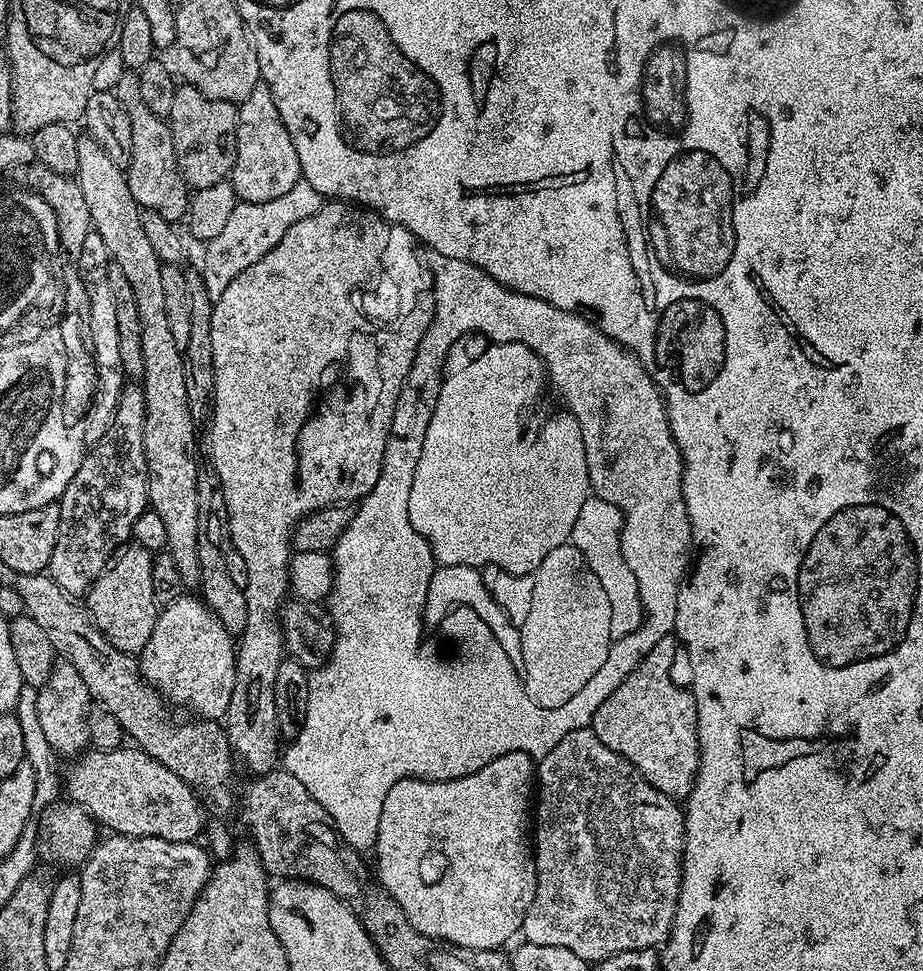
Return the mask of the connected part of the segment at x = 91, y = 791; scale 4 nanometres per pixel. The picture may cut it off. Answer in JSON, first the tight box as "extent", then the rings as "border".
{"extent":[62,746,206,841],"border":[[[121,746],[112,751],[91,749],[71,764],[73,765],[62,776],[67,799],[91,813],[93,819],[99,825],[110,828],[108,830],[111,833],[130,837],[158,837],[167,841],[195,841],[203,833],[206,818],[202,816],[195,789],[182,782],[182,778],[169,767],[162,766],[140,749],[134,746]]]}

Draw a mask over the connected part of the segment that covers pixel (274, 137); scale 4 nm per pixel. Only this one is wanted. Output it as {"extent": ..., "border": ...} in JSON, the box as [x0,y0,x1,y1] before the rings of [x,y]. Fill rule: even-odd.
{"extent":[230,82,302,202],"border":[[[263,82],[254,86],[250,98],[239,104],[236,113],[238,146],[230,177],[236,199],[240,202],[270,202],[270,198],[286,194],[286,190],[290,190],[290,186],[302,178],[294,142],[290,142],[282,114],[278,114],[278,106],[274,106],[274,94],[270,94],[270,86]]]}

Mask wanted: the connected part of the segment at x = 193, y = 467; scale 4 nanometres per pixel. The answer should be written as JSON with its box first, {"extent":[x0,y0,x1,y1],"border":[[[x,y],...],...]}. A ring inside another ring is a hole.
{"extent":[74,134,200,590],"border":[[[87,134],[78,139],[78,170],[74,174],[82,194],[86,197],[86,206],[90,210],[92,231],[102,234],[102,242],[106,242],[106,250],[112,255],[115,264],[126,274],[126,282],[130,282],[130,290],[134,290],[134,302],[138,302],[138,318],[142,321],[142,356],[144,358],[144,401],[146,402],[146,426],[144,427],[144,445],[146,446],[146,466],[148,467],[148,502],[151,511],[162,518],[166,526],[166,551],[174,558],[178,566],[178,574],[182,574],[185,589],[196,590],[200,586],[198,570],[198,474],[200,468],[192,456],[194,432],[196,424],[194,413],[190,410],[186,398],[186,370],[184,354],[174,342],[174,334],[170,334],[170,318],[166,318],[166,301],[162,287],[162,270],[164,264],[154,252],[150,239],[146,238],[143,229],[142,209],[134,202],[134,194],[130,194],[130,186],[125,169],[117,166],[114,158],[94,142]]]}

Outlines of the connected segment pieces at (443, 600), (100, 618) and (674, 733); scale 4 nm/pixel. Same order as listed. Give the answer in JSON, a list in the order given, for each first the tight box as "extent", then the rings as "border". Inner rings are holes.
[{"extent":[424,565,520,659],"border":[[[439,565],[431,576],[430,586],[427,587],[424,603],[425,625],[438,626],[456,607],[467,607],[474,610],[482,618],[482,622],[486,622],[486,626],[489,626],[498,642],[502,643],[502,648],[506,650],[508,656],[513,659],[519,657],[520,629],[509,620],[503,608],[492,598],[483,582],[481,571],[468,566]]]},{"extent":[86,546,158,654],"border":[[[139,546],[125,547],[104,569],[104,573],[92,583],[92,587],[86,593],[86,609],[88,615],[92,617],[92,623],[98,626],[101,634],[115,648],[129,654],[139,654],[146,646],[146,642],[150,642],[150,634],[154,634],[154,622],[158,615],[158,605],[154,598],[152,557],[153,553],[147,552],[145,548]]]},{"extent":[591,635,700,798],"border":[[[675,635],[662,638],[638,662],[638,666],[598,706],[591,722],[592,733],[610,746],[614,754],[626,758],[640,772],[650,786],[662,794],[673,798],[687,797],[696,780],[696,771],[700,765],[700,743],[698,742],[698,706],[687,687],[679,688],[672,677],[672,667],[676,664],[678,641]]]}]

